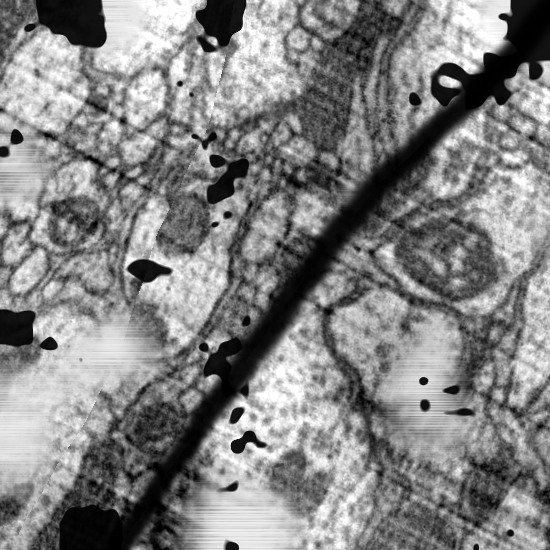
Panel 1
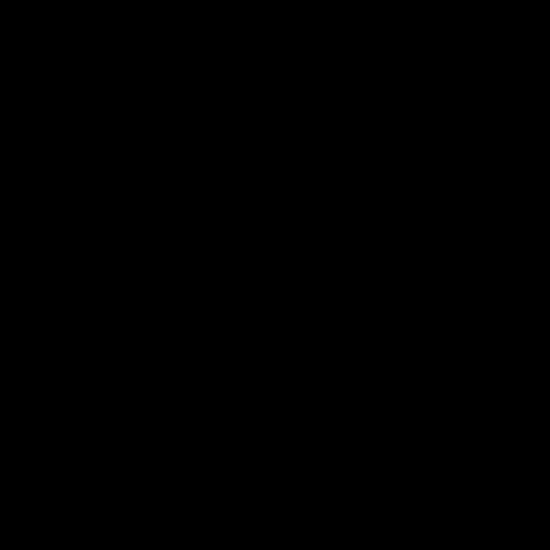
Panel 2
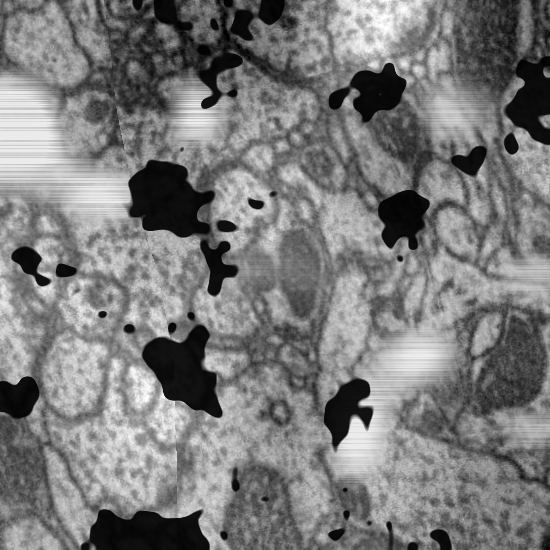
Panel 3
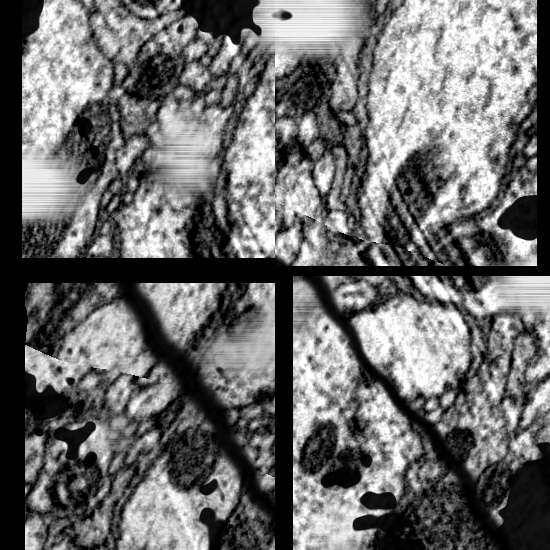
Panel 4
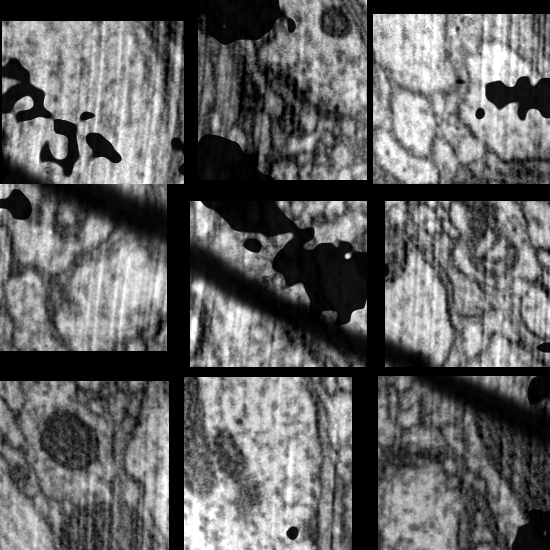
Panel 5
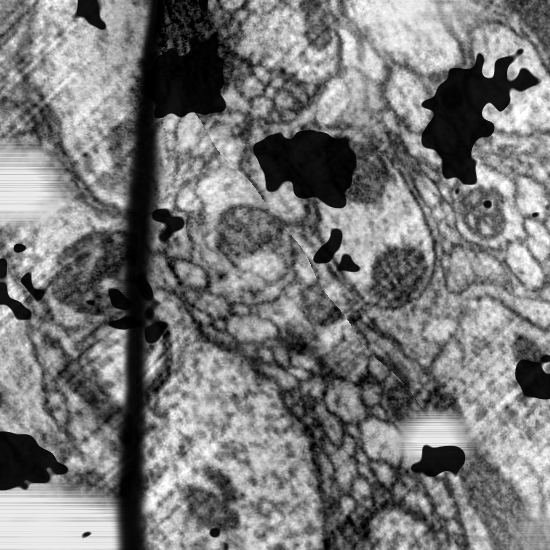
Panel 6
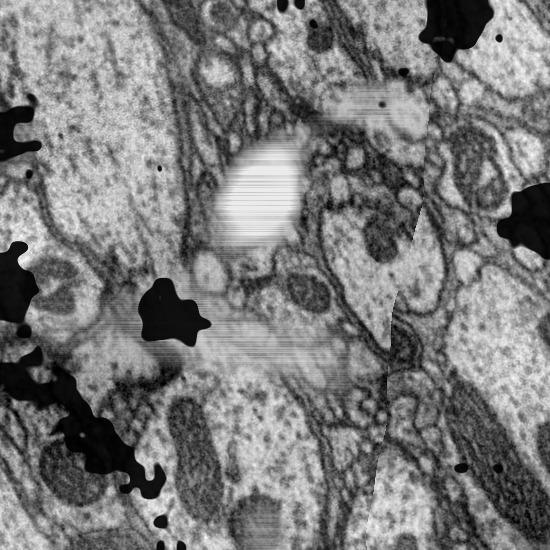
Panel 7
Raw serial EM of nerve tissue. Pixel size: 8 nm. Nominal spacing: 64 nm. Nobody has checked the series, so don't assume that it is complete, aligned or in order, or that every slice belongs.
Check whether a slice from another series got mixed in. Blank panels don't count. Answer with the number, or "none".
3

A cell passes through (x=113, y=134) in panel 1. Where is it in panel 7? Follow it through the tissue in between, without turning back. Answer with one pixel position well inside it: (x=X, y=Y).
(x=443, y=93)

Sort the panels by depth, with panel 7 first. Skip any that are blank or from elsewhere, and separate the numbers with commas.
7, 5, 4, 1, 6

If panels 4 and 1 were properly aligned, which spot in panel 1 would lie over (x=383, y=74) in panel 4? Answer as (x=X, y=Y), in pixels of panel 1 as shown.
(x=400, y=102)

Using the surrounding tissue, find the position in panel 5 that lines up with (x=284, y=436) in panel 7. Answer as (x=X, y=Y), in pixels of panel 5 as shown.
(x=280, y=402)

